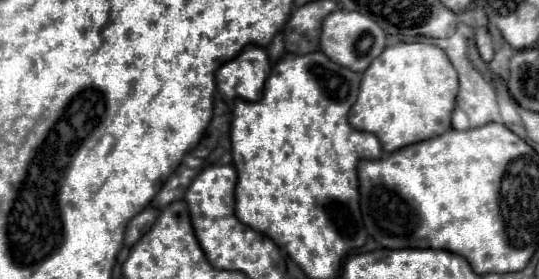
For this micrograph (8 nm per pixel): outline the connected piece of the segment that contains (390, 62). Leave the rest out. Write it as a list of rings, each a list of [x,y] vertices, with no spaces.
[[[396,43],[388,45],[362,73],[360,81],[360,93],[350,109],[350,125],[358,131],[374,133],[384,151],[396,151],[410,143],[432,139],[434,135],[442,135],[450,129],[450,115],[454,111],[456,103],[456,91],[458,91],[458,75],[448,61],[446,53],[434,45],[426,43]]]

